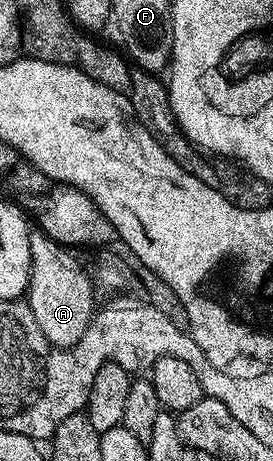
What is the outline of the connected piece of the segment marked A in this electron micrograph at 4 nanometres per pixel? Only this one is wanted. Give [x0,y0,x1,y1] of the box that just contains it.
[28,230,96,349]

